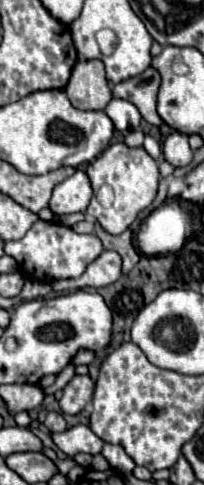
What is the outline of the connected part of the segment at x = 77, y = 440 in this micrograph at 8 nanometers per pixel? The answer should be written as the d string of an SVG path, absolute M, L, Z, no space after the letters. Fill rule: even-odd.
M74 426L70 430L52 434L52 438L56 446L70 456L76 456L78 452L94 454L94 450L100 450L104 444L88 426Z

